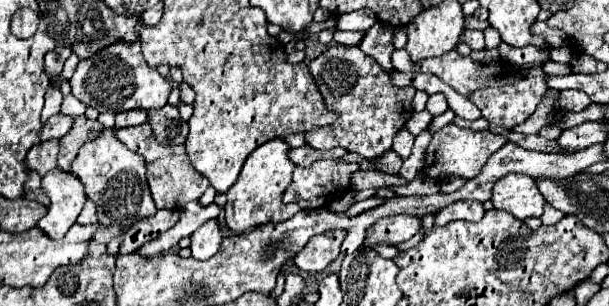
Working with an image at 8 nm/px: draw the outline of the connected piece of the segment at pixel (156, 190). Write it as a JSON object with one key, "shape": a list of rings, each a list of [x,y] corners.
{"shape":[[[147,123],[137,125],[137,127],[125,127],[125,129],[115,129],[115,135],[119,141],[123,141],[131,151],[139,153],[145,157],[145,165],[147,165],[147,183],[153,195],[153,201],[157,205],[157,209],[171,209],[171,211],[179,211],[183,209],[189,201],[197,201],[205,189],[209,187],[209,181],[199,175],[185,153],[185,147],[169,147],[169,145],[159,145],[151,133],[151,127]]]}

